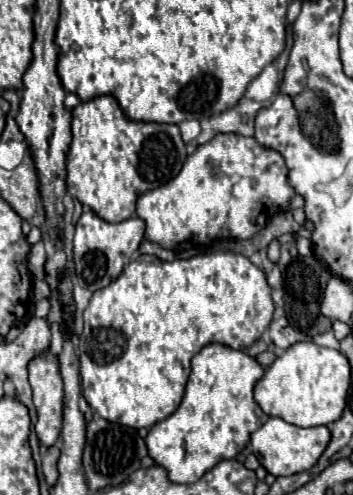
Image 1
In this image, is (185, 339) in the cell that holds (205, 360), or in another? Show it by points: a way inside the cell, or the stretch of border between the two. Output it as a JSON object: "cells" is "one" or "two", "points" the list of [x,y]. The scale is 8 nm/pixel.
{"cells":"two","points":[[184,394],[188,377],[190,376],[192,357],[199,353],[206,345],[219,343],[232,349],[244,350]]}

